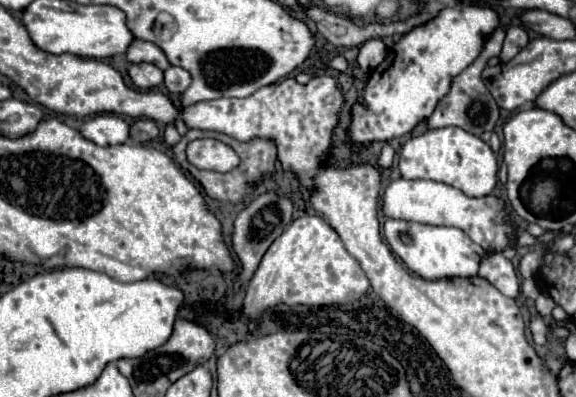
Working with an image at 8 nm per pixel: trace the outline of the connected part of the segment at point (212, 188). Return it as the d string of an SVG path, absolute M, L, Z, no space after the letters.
M185 134L185 136L173 146L175 162L177 162L183 170L187 170L187 172L203 186L205 194L211 196L213 200L239 202L239 200L249 192L249 184L253 184L253 182L257 182L257 180L261 180L263 176L267 176L267 174L273 172L273 166L275 166L275 160L277 160L277 144L275 144L271 138L253 138L253 140L249 140L249 142L239 142L239 140L235 140L235 138L231 138L231 136L225 136L225 134L215 134L215 138L221 140L221 142L225 142L227 146L231 146L231 148L237 152L237 156L241 158L239 166L233 168L231 172L221 174L221 172L211 172L211 170L189 168L189 162L187 162L187 158L185 158L185 146L187 146L187 142L189 142L189 134Z

